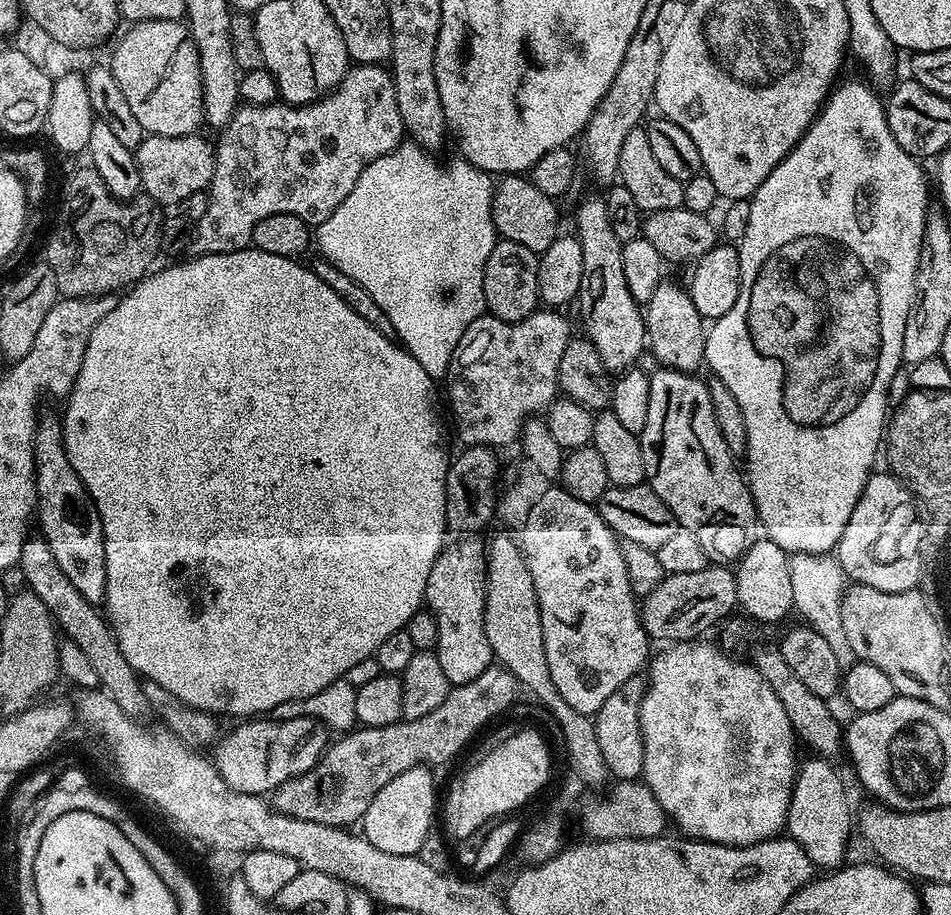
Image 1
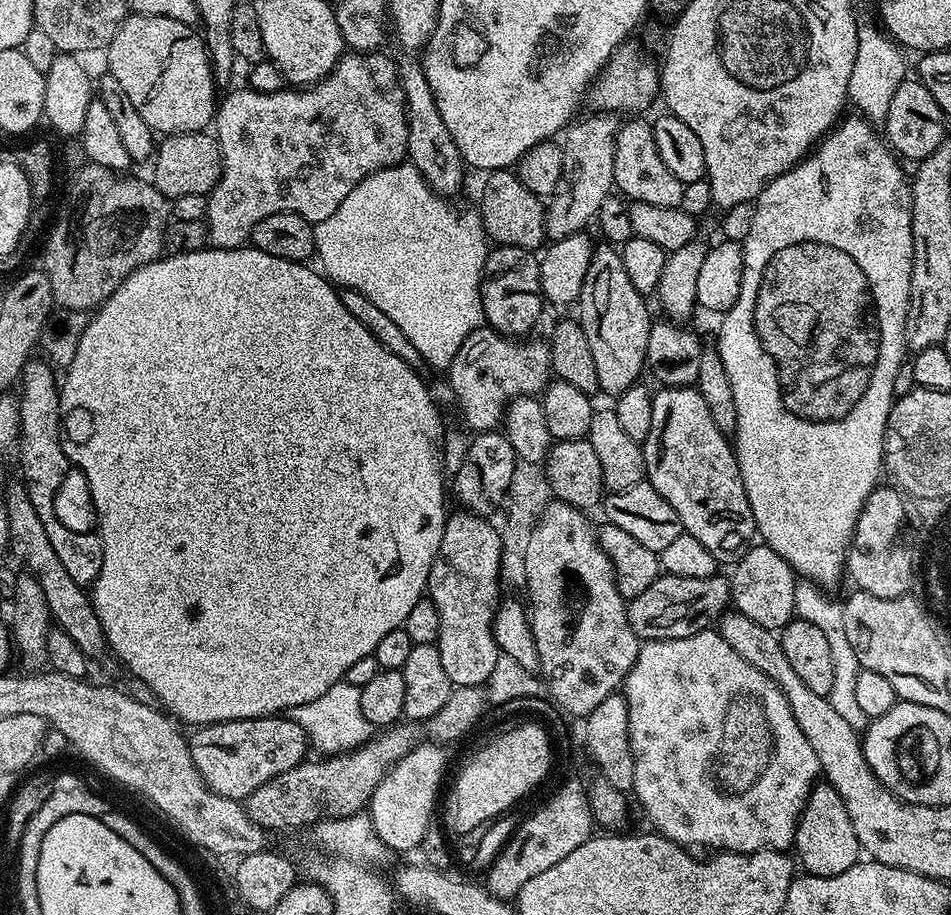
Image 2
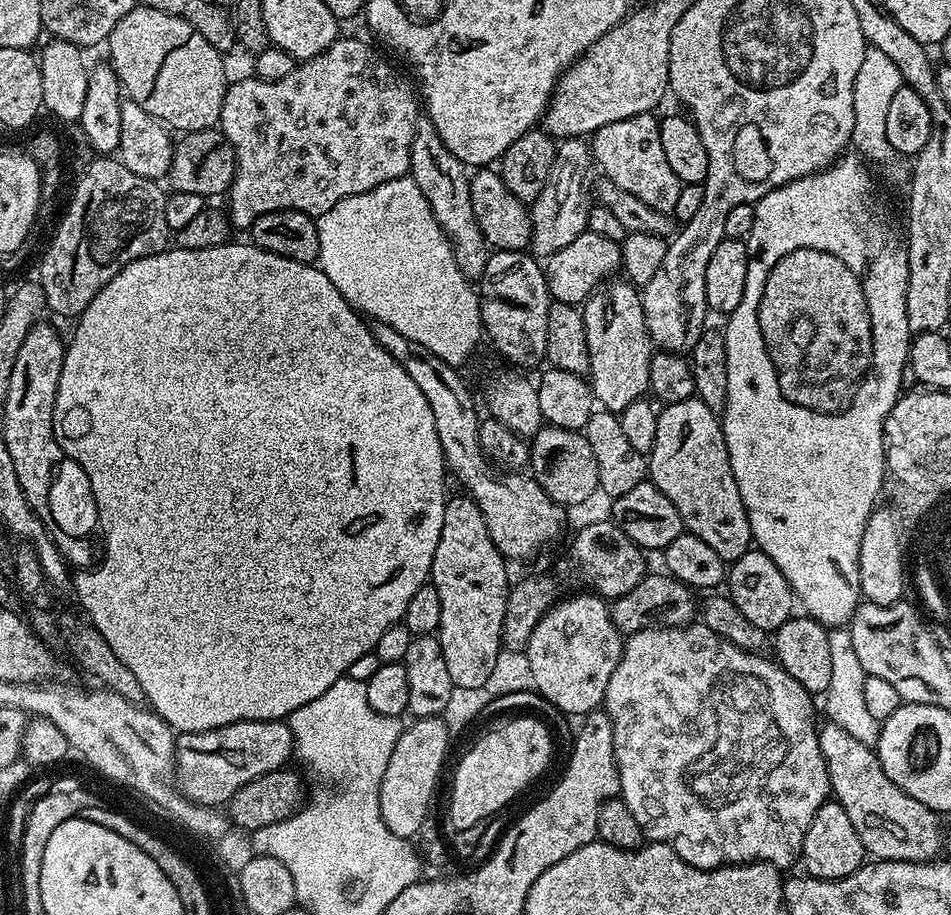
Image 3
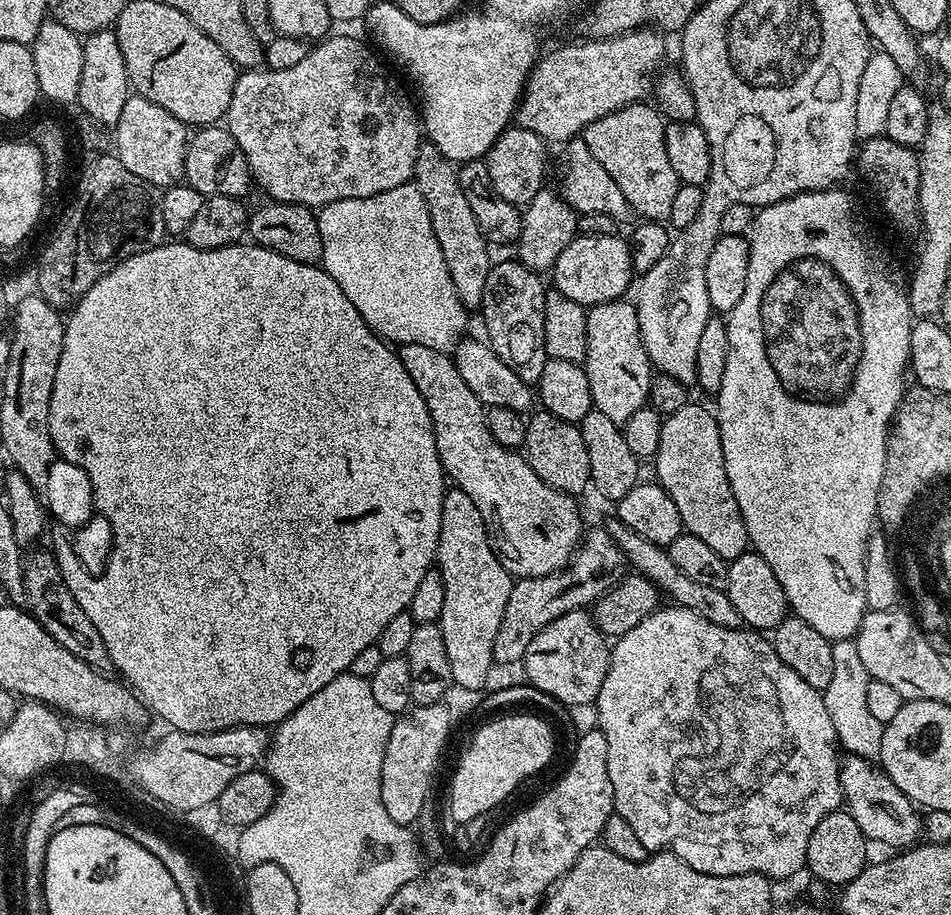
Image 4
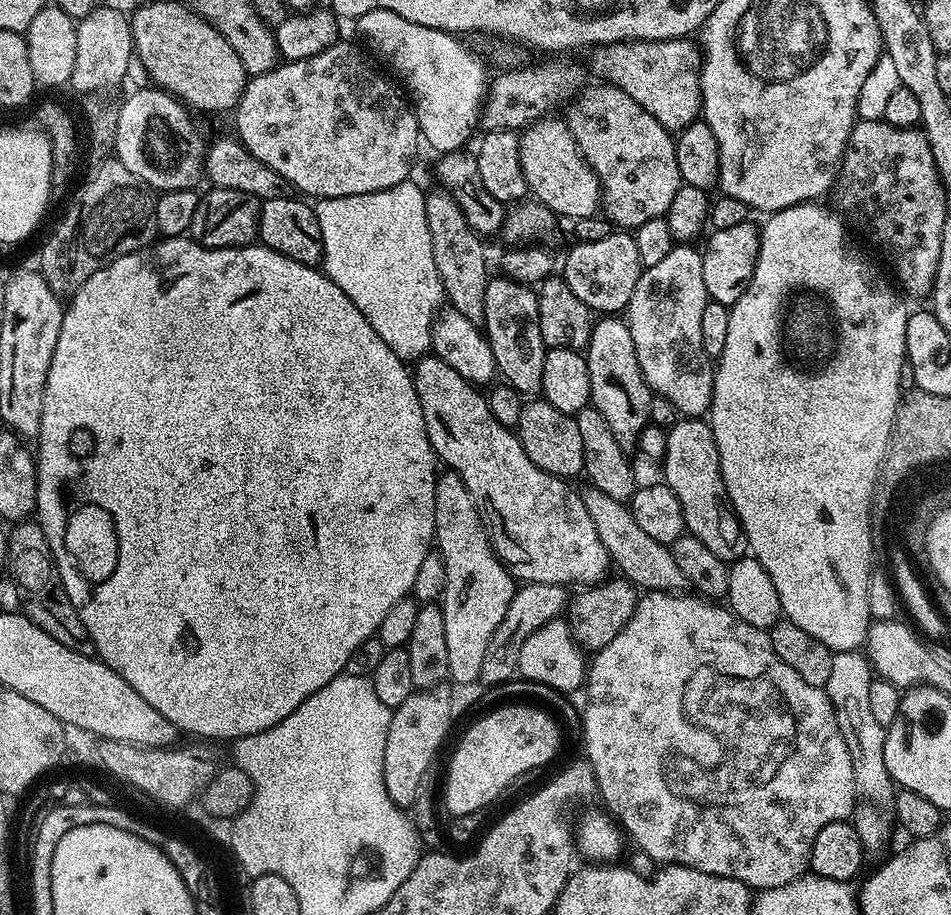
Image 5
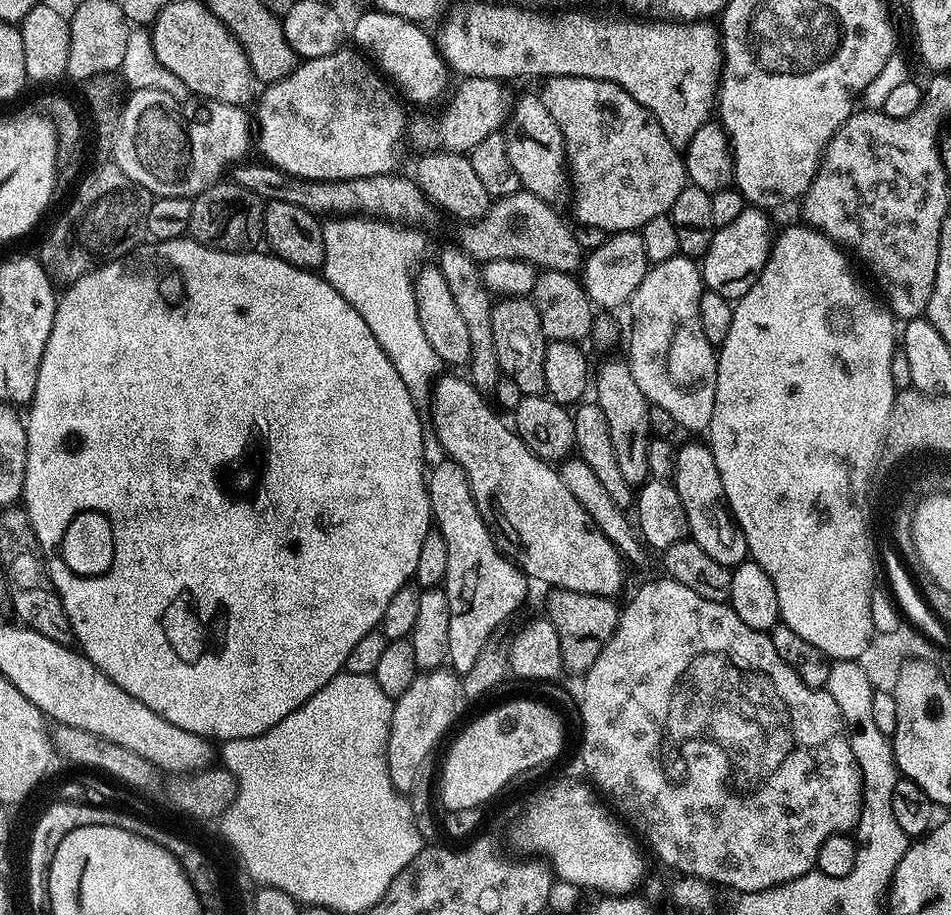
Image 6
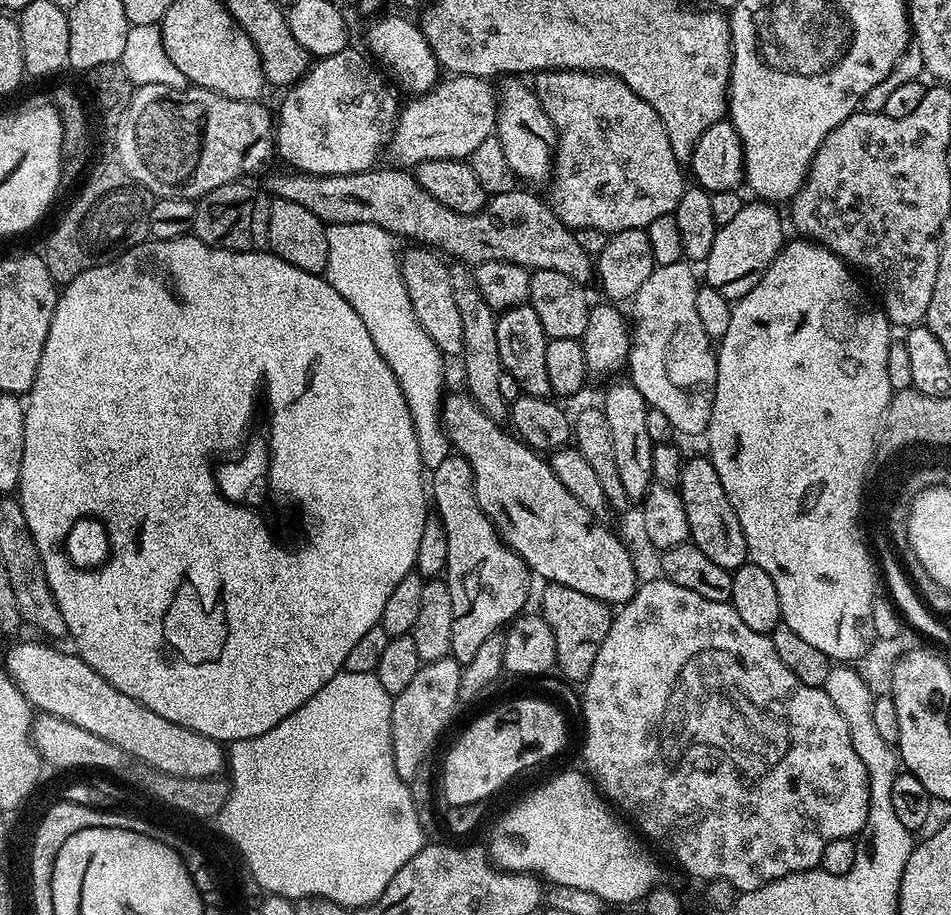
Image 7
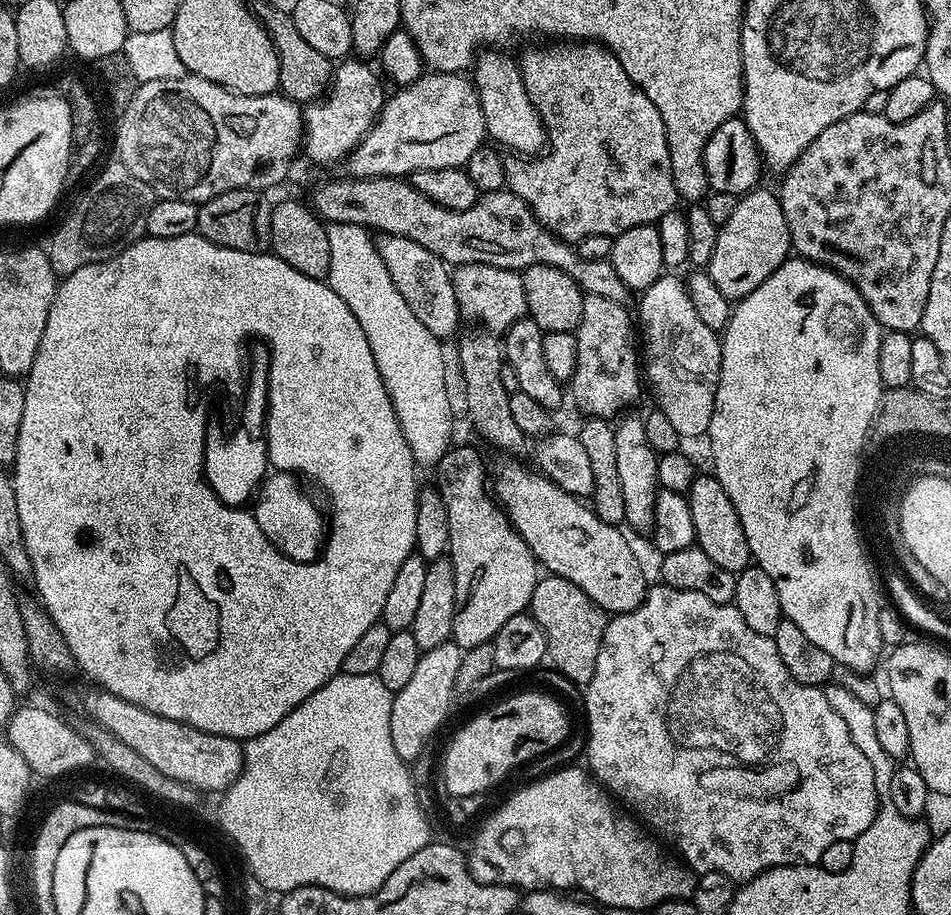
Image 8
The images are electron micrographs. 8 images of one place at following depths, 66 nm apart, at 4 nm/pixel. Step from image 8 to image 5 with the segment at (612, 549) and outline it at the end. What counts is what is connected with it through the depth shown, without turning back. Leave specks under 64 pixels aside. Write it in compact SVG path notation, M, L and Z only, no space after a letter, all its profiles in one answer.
M425 354L415 361L410 373L418 394L418 402L422 406L422 418L426 422L426 434L430 438L430 446L436 451L437 461L460 475L466 490L470 490L470 498L474 498L476 509L480 512L480 519L486 525L486 531L491 539L493 549L513 577L517 581L530 584L562 584L565 586L580 584L576 586L595 586L601 583L609 575L610 561L608 559L608 551L606 546L602 546L602 538L598 538L598 530L594 530L594 521L590 518L590 513L586 511L583 495L579 491L575 492L568 485L571 483L567 479L551 476L546 470L534 466L534 462L530 462L530 458L526 454L526 450L515 431L502 426L502 422L498 422L498 418L494 418L494 414L490 414L487 395L477 385L470 383L466 378L462 378L462 374L458 374L458 370L446 366L446 362L439 360L435 354Z

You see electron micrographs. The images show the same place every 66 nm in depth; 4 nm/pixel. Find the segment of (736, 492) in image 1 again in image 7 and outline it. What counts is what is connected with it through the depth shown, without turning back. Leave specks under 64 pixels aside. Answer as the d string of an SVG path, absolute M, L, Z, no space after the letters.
M707 455L688 456L680 471L678 491L686 506L688 534L691 543L702 550L718 566L729 570L740 568L748 560L746 538L742 534L742 526L734 514L734 506L730 506L730 498L726 498L726 490L722 490L722 482L718 478L718 470L714 470Z

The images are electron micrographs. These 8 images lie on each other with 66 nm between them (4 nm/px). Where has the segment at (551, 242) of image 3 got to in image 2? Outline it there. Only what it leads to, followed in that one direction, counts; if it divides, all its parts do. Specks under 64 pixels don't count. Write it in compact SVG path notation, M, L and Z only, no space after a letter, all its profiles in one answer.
M596 112L585 120L573 119L562 136L564 178L544 210L544 230L549 241L585 231L595 221L607 196L614 192L614 150L621 121L610 112Z

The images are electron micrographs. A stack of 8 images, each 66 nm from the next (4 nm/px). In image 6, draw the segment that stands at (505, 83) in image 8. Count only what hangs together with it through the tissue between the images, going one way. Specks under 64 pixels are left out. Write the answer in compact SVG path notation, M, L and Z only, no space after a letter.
M532 94L515 105L514 111L506 125L508 137L508 153L514 172L520 179L520 187L525 192L542 198L548 204L555 205L570 192L570 167L568 150L564 143L564 135L550 118L550 110L540 101L539 95Z

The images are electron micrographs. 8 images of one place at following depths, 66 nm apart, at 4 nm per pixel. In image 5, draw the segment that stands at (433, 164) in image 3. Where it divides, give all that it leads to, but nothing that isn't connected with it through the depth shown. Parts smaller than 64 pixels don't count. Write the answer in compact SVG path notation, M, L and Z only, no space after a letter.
M443 190L435 191L429 191L425 195L424 205L434 250L434 266L438 266L447 303L455 311L470 318L470 322L474 322L477 326L483 325L486 286L490 279L488 256L484 253L485 241L479 232L472 229L470 222L466 222L466 214L462 214L458 202L454 202L452 195Z

